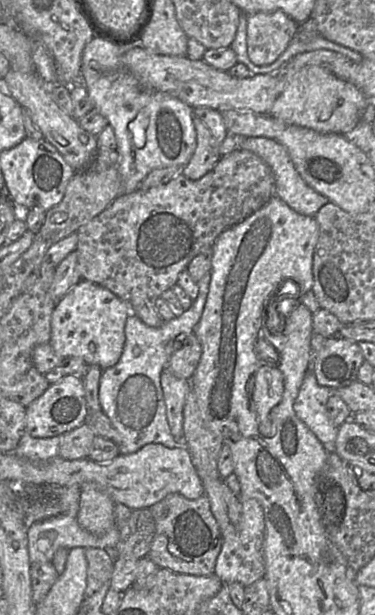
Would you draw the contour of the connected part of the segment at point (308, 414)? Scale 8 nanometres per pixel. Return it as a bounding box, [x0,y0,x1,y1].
[293,349,338,450]

